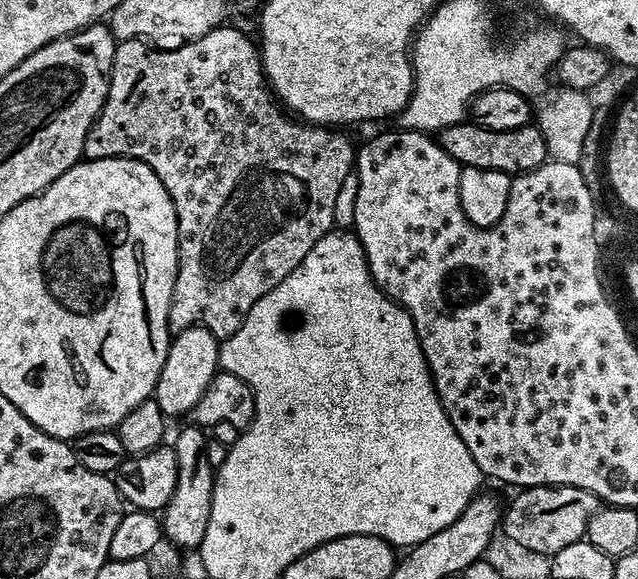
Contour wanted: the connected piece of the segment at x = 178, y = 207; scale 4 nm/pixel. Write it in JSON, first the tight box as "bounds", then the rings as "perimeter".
{"bounds":[85,25,355,341],"perimeter":[[[222,25],[206,35],[198,35],[188,40],[182,47],[173,47],[170,51],[152,51],[148,42],[125,39],[118,42],[113,58],[113,75],[109,79],[109,95],[101,107],[97,121],[85,138],[85,159],[138,159],[153,170],[155,177],[163,181],[163,189],[171,197],[177,214],[177,276],[173,286],[173,296],[169,306],[169,330],[176,333],[188,327],[206,327],[219,341],[231,337],[243,325],[251,305],[259,301],[287,273],[291,273],[307,257],[307,253],[328,231],[334,230],[333,214],[335,197],[339,197],[339,188],[355,167],[355,143],[340,130],[332,127],[319,127],[316,123],[298,121],[292,114],[279,106],[272,90],[267,86],[265,69],[261,65],[261,53],[256,42],[253,43],[237,27]]]}

